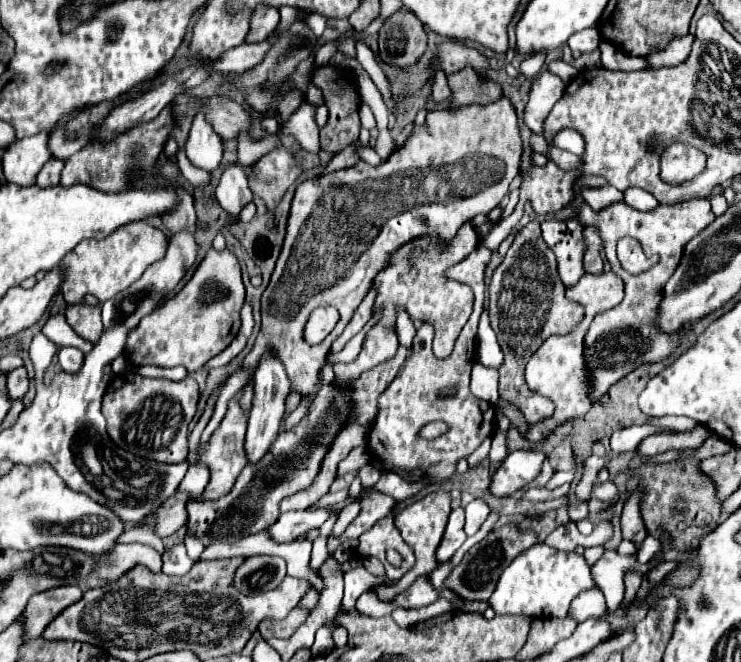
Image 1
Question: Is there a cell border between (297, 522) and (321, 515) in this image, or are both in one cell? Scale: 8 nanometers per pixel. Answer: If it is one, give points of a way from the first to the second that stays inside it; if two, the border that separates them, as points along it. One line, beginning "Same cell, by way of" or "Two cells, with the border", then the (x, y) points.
Same cell, by way of (307, 517)

